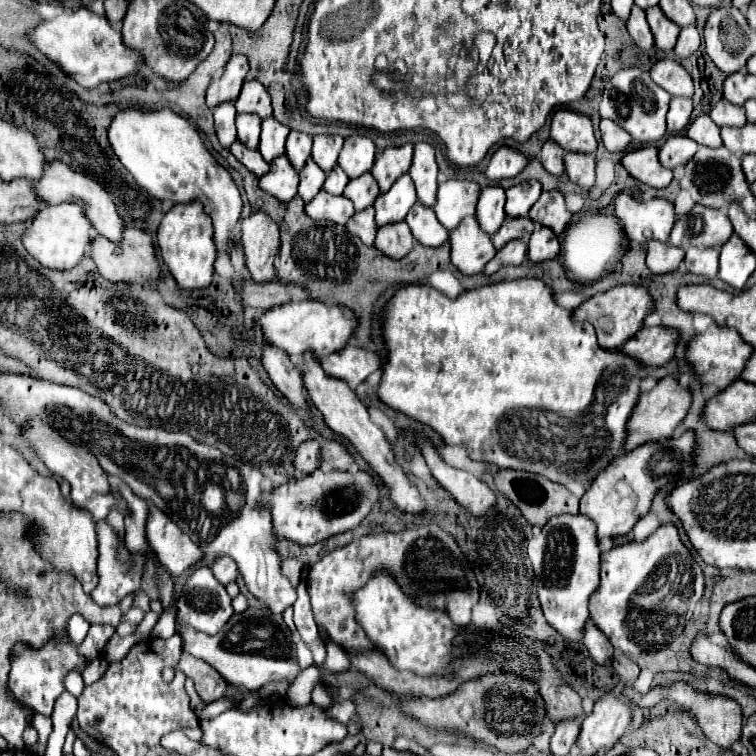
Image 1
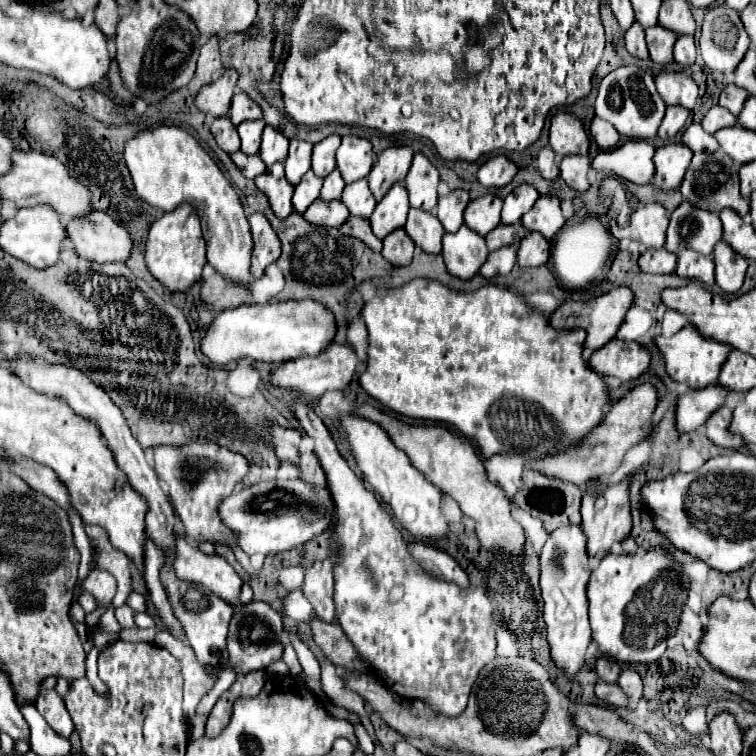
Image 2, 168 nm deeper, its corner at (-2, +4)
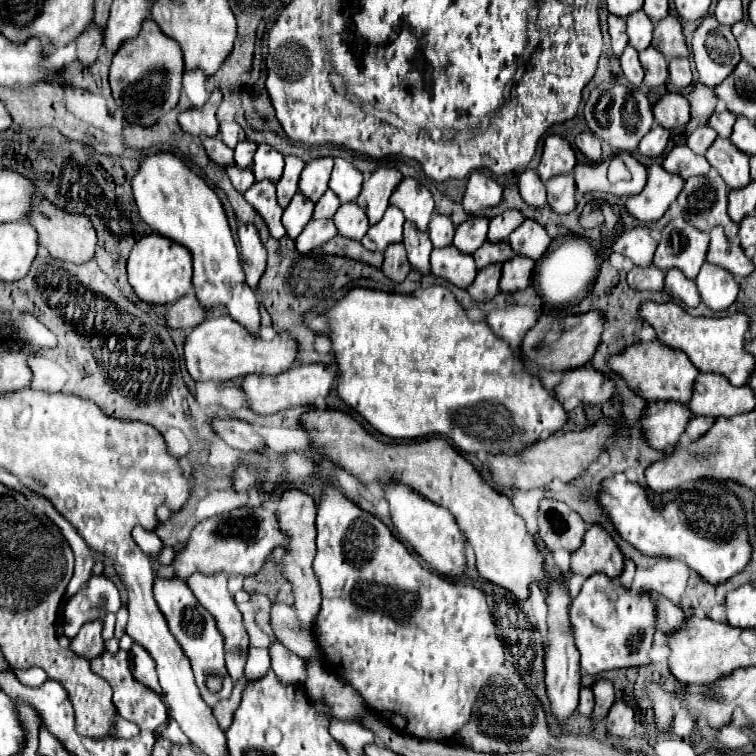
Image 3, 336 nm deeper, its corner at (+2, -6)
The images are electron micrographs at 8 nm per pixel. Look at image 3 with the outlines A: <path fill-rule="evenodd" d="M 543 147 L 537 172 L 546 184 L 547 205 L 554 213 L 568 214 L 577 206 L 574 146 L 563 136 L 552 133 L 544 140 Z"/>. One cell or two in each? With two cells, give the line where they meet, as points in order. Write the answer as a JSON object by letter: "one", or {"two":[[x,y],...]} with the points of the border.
{"A":{"two":[[573,172],[554,175],[545,183]]}}

